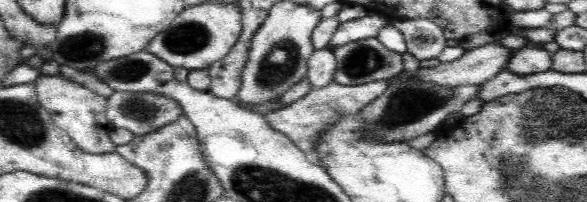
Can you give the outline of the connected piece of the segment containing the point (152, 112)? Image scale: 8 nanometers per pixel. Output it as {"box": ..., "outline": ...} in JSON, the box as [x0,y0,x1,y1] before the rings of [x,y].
{"box":[105,90,183,136],"outline":[[[114,90],[105,114],[114,128],[126,128],[141,136],[173,122],[183,114],[181,110],[176,99],[158,92]]]}

